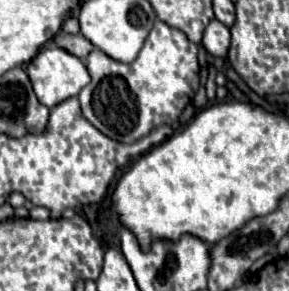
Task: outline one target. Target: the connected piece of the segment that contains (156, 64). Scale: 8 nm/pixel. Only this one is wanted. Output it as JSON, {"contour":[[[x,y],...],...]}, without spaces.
{"contour":[[[155,22],[145,46],[131,64],[117,62],[101,50],[87,56],[91,82],[81,90],[79,102],[83,116],[105,136],[133,144],[163,124],[173,124],[185,106],[191,104],[199,88],[199,60],[197,46],[187,40],[181,30],[169,28],[165,22]]]}

